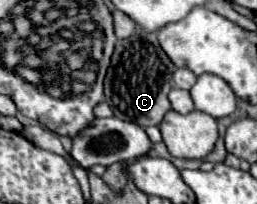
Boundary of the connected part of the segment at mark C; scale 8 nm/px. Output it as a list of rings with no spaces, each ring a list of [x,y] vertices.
[[[137,31],[131,37],[117,41],[115,45],[115,53],[111,57],[111,65],[105,77],[105,103],[121,121],[131,121],[141,127],[159,125],[165,113],[171,109],[167,93],[171,89],[171,77],[175,69],[177,67],[159,45],[157,33]]]

